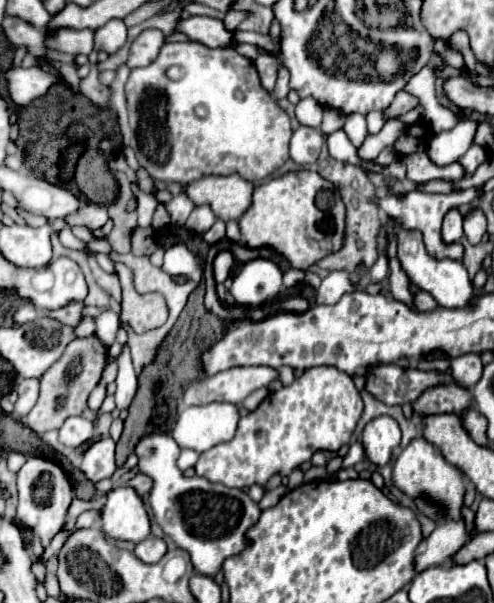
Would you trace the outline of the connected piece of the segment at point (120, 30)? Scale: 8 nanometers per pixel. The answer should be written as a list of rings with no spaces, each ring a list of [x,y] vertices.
[[[112,20],[96,30],[96,50],[104,50],[108,54],[118,52],[128,40],[128,28],[122,20]]]

